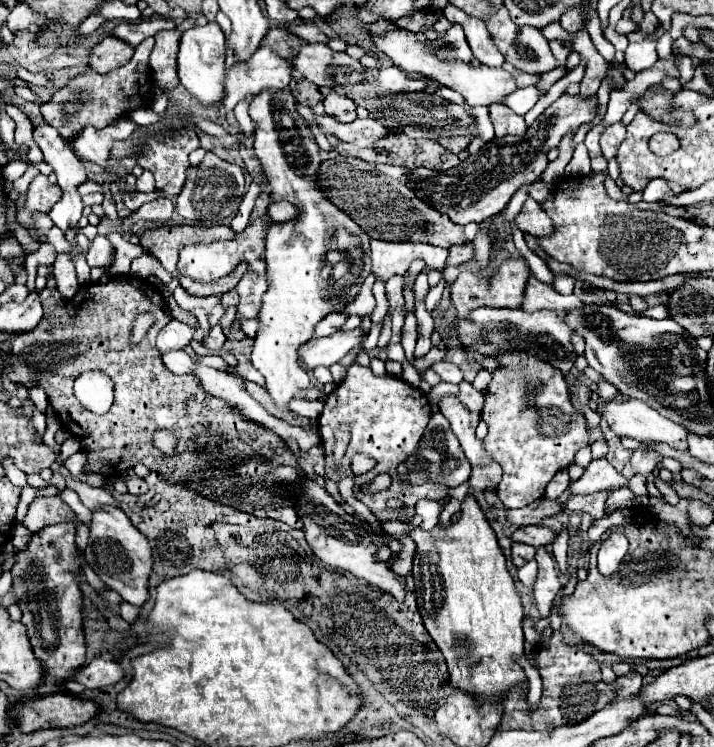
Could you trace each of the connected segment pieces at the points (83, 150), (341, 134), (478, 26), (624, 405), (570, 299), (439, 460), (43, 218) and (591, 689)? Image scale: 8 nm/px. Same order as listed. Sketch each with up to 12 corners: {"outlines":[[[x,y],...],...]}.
{"outlines":[[[131,119],[95,129],[83,127],[69,145],[107,171],[113,139],[133,131]],[[315,115],[325,133],[345,143],[369,147],[385,135],[375,119],[337,123],[327,115]],[[447,5],[443,15],[461,23],[473,55],[487,67],[503,67],[485,19]],[[639,399],[599,407],[619,437],[687,451],[687,429]],[[529,277],[525,311],[573,311],[583,303]],[[441,411],[399,463],[403,485],[459,487],[471,465]],[[39,211],[33,213],[33,227],[29,229],[37,243],[41,241],[39,235],[47,233],[53,227],[47,215]],[[555,631],[535,649],[543,679],[531,715],[521,689],[499,729],[553,731],[605,707],[615,685],[583,645]]]}

